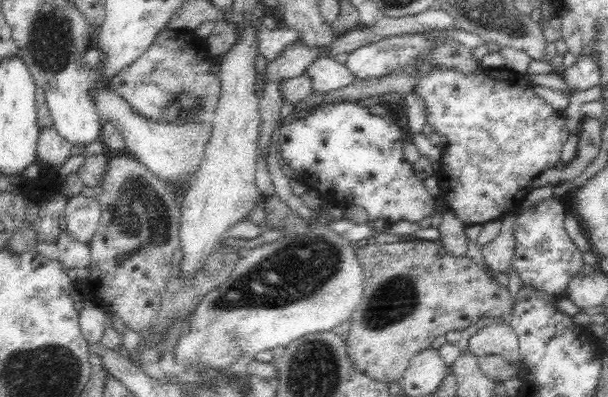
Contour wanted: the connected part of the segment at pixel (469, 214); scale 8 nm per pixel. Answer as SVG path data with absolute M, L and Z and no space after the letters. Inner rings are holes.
M436 67L410 86L411 91L425 101L425 123L432 125L441 137L447 138L439 159L439 198L461 223L484 225L506 217L531 191L529 182L543 170L555 168L555 163L560 161L561 148L569 135L565 117L535 94L532 83L524 74L507 67L480 68L473 73Z

